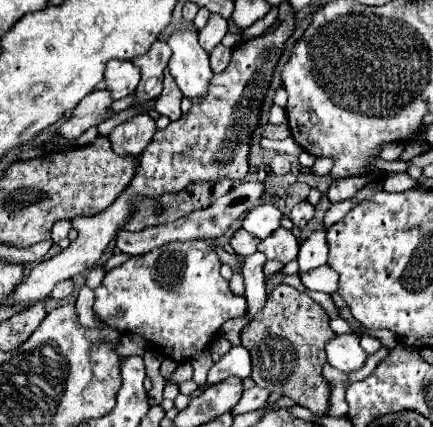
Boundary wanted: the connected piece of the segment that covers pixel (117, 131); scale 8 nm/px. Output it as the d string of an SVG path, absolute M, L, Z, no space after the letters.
M144 112L116 126L110 134L110 142L114 152L140 156L148 146L148 142L152 140L154 132L156 132L156 120Z

